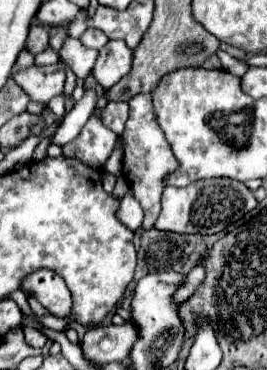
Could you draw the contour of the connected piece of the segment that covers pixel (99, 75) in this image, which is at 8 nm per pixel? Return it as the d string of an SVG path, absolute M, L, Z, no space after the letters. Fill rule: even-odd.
M110 40L102 50L94 66L94 78L96 82L108 90L114 86L120 78L124 78L130 72L132 62L132 50L122 40Z

